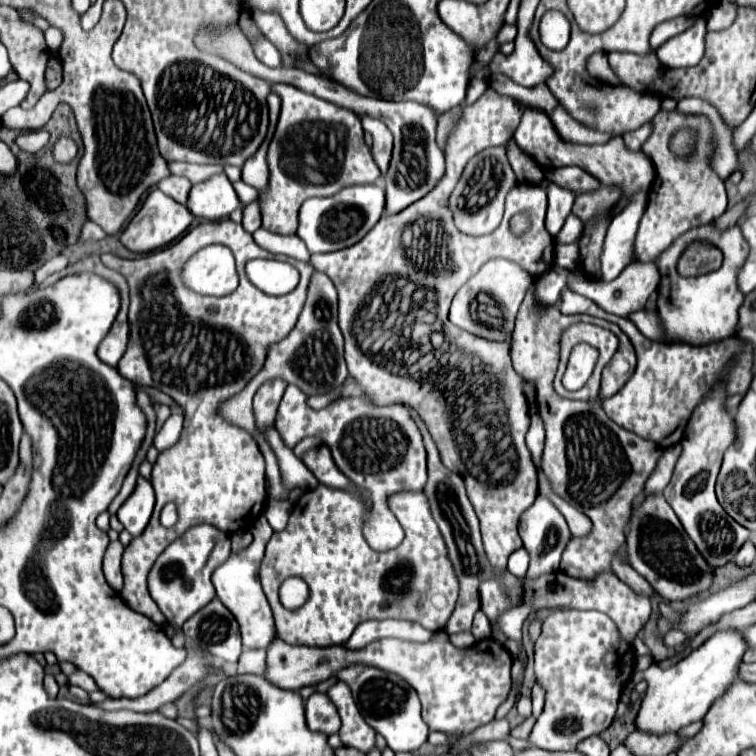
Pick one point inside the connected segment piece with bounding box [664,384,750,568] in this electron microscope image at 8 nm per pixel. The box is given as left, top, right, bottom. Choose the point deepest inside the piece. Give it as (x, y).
(690, 493)

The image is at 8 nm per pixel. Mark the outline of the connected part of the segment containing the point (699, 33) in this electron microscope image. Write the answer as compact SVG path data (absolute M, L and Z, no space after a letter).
M696 18L688 30L664 42L656 50L656 56L668 68L696 66L704 56L704 36L706 36L706 20Z

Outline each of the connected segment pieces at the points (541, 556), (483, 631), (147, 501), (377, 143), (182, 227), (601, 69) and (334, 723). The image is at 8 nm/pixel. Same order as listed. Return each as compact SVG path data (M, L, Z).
M538 496L536 502L522 514L520 518L520 528L518 528L524 548L530 554L530 566L526 572L528 580L536 580L542 574L550 574L550 572L558 572L558 564L560 564L560 556L562 550L566 548L568 540L570 540L570 530L568 524L564 520L564 516L558 512L558 508L546 498L546 496Z
M482 610L476 612L474 616L474 624L472 624L472 634L476 640L482 640L482 638L488 638L492 632L490 632L490 620L486 618L486 614Z
M138 476L138 484L136 484L134 492L118 510L118 520L124 524L124 528L132 536L140 536L150 520L152 508L154 508L152 484L150 484L150 480Z
M362 116L362 126L374 138L374 146L372 146L374 162L378 164L380 172L388 170L388 162L392 156L392 134L390 134L390 130L384 126L384 122L380 122L376 118L368 118L368 116Z
M154 188L148 198L144 200L142 208L136 212L136 216L130 220L130 224L126 226L126 230L120 234L120 242L130 250L130 252L152 252L156 248L162 248L170 242L174 242L182 232L186 232L186 228L190 226L190 222L194 220L192 212L178 204L176 200L168 198L164 192L160 192L158 188Z
M594 52L588 60L586 60L586 70L590 74L614 74L612 68L608 66L606 54L604 52Z
M314 692L306 700L306 722L310 730L324 732L328 736L340 730L340 716L334 702L320 692Z

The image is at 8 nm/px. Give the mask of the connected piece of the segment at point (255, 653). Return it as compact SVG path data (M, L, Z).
M244 650L238 660L238 674L264 674L266 650Z

